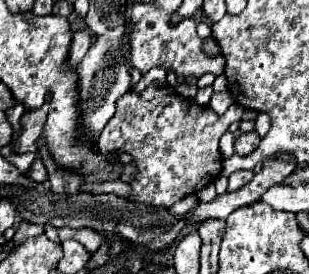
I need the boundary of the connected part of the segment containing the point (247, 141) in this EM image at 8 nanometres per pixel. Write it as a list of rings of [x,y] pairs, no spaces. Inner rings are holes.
[[[256,130],[242,132],[242,134],[238,134],[238,138],[234,142],[234,152],[240,154],[240,156],[246,156],[246,154],[250,154],[258,146],[258,142],[260,142],[260,136],[258,136]]]

